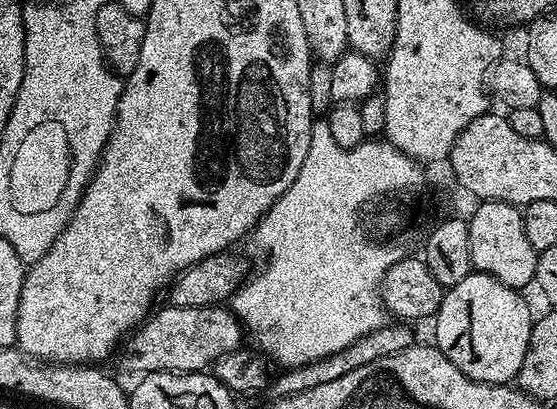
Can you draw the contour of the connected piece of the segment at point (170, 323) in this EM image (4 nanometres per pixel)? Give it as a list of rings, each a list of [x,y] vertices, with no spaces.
[[[166,307],[160,312],[152,311],[147,319],[126,337],[122,345],[123,364],[129,371],[135,372],[134,374],[201,372],[210,369],[215,360],[221,358],[221,354],[229,354],[244,343],[244,329],[230,307]]]

